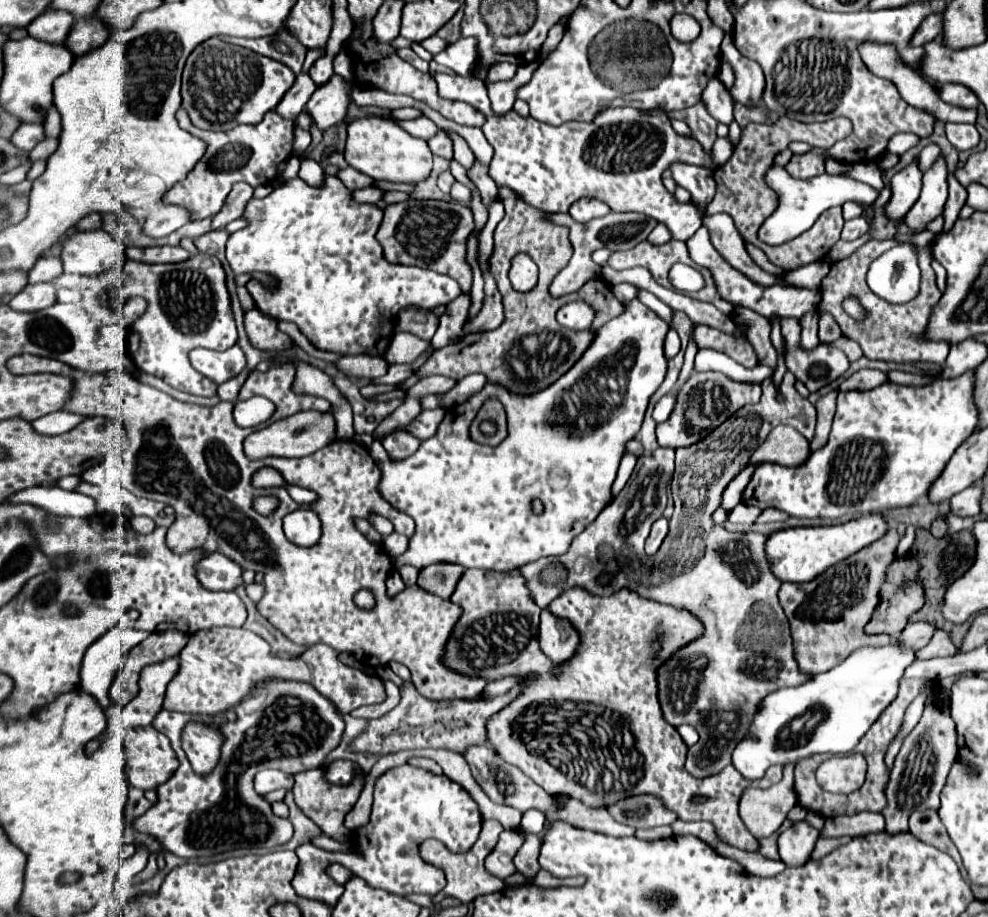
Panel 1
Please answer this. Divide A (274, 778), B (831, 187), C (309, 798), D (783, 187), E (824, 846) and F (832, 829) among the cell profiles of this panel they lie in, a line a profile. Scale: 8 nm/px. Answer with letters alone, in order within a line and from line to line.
A
B D
C
E
F

